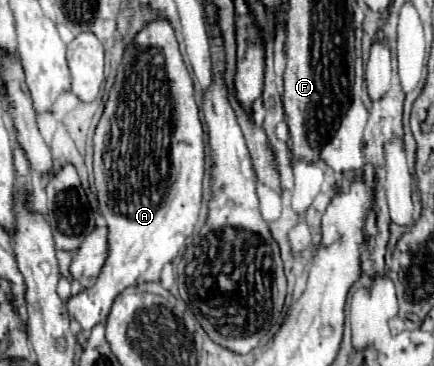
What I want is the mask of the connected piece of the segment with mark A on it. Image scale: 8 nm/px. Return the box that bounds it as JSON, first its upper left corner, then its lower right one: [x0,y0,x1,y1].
[64,16,204,330]

